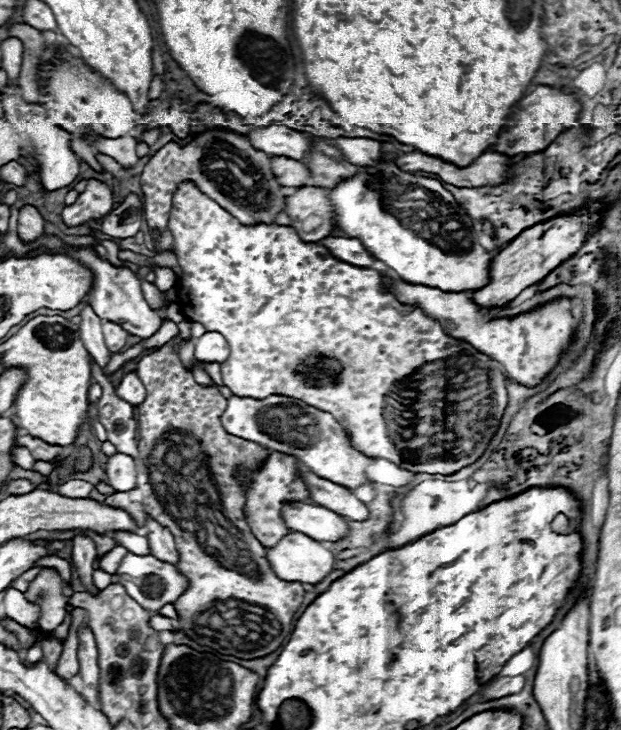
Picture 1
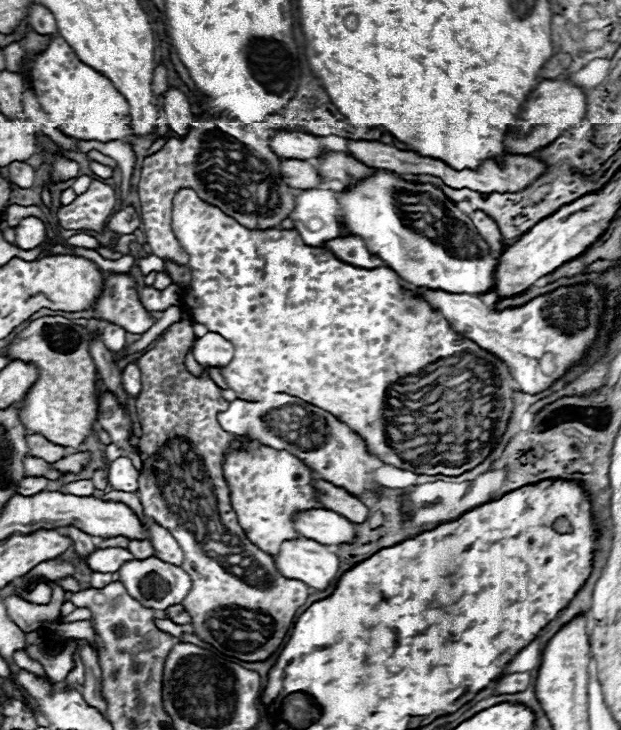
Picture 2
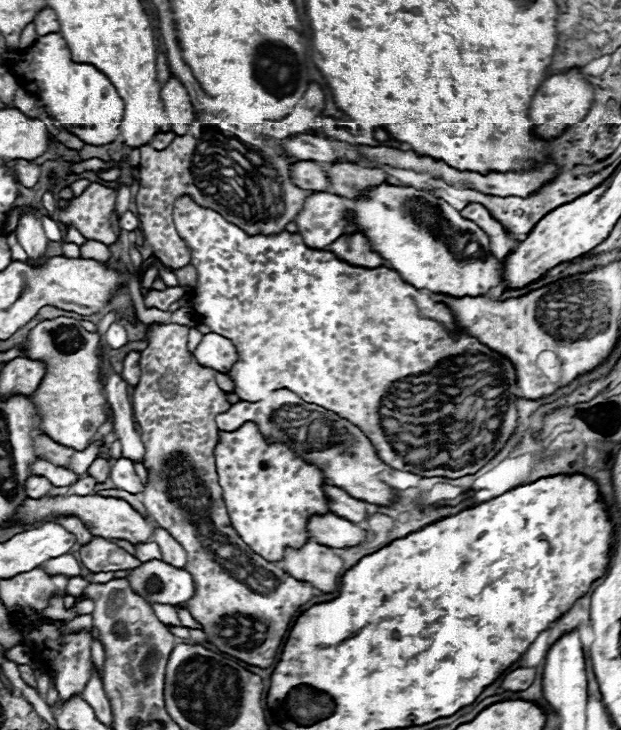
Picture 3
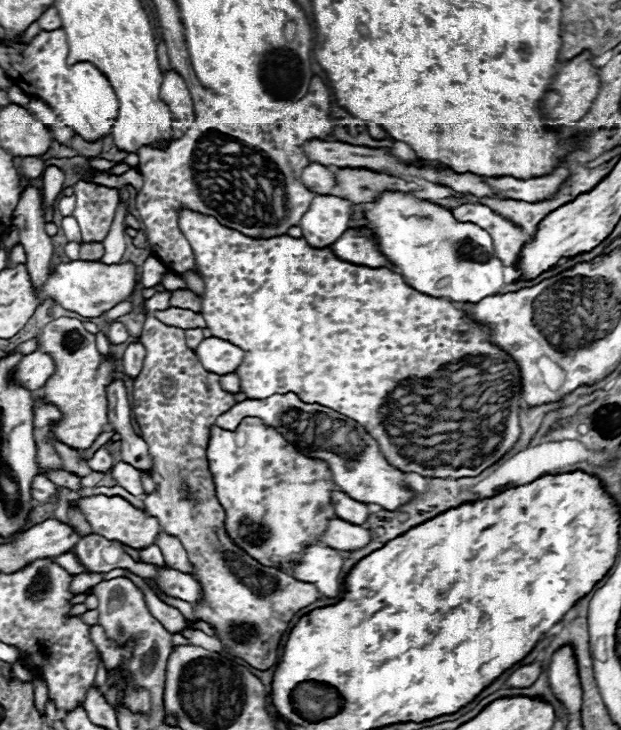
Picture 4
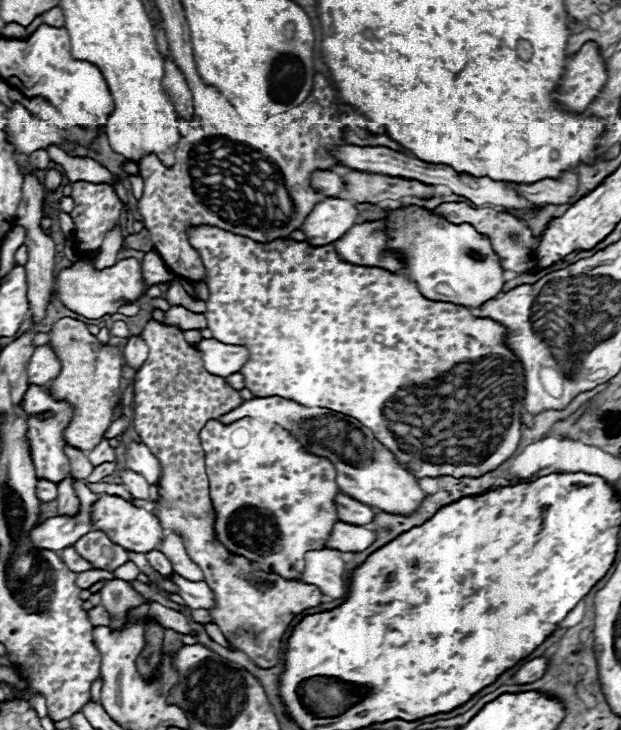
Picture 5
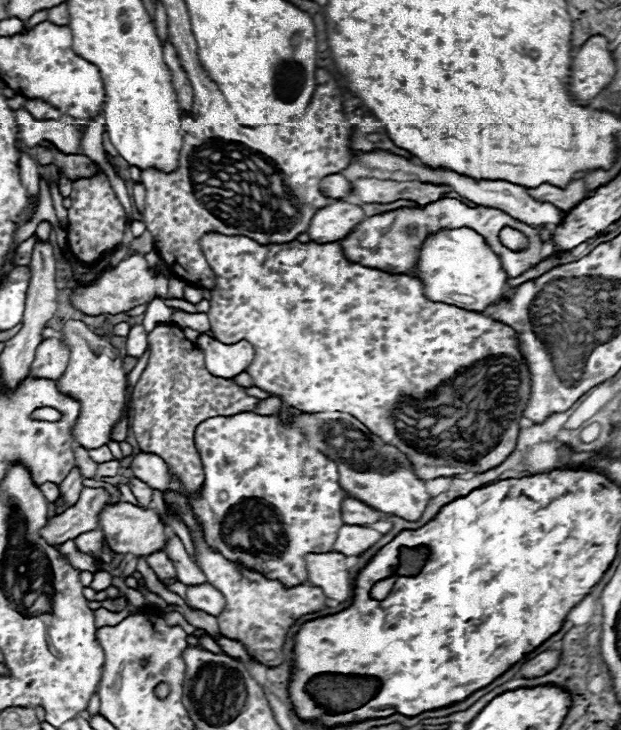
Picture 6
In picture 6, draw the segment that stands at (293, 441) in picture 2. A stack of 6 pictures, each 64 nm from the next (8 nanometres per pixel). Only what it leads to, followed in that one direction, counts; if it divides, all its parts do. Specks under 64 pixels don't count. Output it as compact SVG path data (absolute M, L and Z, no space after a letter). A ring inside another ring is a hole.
M266 398L264 402L260 402L260 406L254 410L258 414L276 414L276 408L280 408L280 400L278 398ZM344 412L300 414L300 418L296 418L296 428L306 434L306 438L312 438L312 444L338 464L340 486L348 492L348 496L372 506L374 510L408 522L418 522L422 518L424 508L432 498L426 492L424 480L414 474L414 466L406 454L384 444L354 416Z

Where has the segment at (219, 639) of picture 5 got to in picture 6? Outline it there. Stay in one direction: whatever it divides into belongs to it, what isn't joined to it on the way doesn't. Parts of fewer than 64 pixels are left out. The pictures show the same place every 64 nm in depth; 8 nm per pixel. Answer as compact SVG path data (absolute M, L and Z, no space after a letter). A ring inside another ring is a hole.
M220 638L218 640L218 644L222 646L222 650L228 654L228 656L232 656L232 658L240 658L240 660L244 660L244 662L250 662L250 660L254 660L248 652L246 652L246 648L238 642L238 640L230 640L230 638Z

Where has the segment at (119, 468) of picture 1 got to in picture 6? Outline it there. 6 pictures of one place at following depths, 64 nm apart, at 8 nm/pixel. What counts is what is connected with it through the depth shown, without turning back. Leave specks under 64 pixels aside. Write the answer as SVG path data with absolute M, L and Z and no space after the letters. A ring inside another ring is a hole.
M132 478L128 484L130 484L132 494L134 494L136 500L138 500L138 506L148 508L150 502L152 502L152 488L146 486L146 484L144 484L142 480L138 480L138 478Z

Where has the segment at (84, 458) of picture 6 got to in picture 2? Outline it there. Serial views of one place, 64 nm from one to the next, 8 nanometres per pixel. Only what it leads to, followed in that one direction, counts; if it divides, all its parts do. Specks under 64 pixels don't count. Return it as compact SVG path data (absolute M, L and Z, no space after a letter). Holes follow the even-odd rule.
M30 434L28 436L28 446L30 446L30 454L34 458L42 458L50 464L62 460L68 456L68 450L64 446L58 446L58 444L52 444L50 440L46 440L44 436L40 434Z

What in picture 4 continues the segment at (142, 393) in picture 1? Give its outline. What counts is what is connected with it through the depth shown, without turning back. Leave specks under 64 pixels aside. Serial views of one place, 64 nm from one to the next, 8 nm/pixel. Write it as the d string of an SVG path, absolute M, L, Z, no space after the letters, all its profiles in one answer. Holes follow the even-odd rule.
M140 342L128 344L128 348L126 348L126 352L124 352L124 358L122 358L124 374L136 378L136 376L140 374L140 370L142 370L144 356L146 356L146 348L144 348Z

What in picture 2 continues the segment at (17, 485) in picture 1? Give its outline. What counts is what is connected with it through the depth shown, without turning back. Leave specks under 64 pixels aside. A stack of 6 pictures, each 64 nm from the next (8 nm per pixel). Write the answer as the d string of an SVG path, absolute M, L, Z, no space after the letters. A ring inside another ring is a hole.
M28 476L22 482L18 482L18 494L22 494L22 496L34 496L34 494L46 490L46 484L48 484L48 480L42 478L42 476L40 478Z

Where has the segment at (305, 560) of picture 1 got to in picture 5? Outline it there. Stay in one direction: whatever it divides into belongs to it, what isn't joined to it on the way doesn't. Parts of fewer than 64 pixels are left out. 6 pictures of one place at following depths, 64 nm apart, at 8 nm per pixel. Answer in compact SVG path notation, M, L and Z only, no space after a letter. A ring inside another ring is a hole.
M310 550L306 554L306 566L302 572L302 582L314 584L322 594L338 600L348 596L348 586L344 578L344 560L338 550Z

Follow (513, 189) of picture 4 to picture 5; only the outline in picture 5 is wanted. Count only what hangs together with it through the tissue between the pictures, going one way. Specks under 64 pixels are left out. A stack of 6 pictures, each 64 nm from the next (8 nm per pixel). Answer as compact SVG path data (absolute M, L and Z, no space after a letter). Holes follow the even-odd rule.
M574 172L566 174L562 180L554 182L550 178L534 184L516 184L516 190L532 204L558 204L568 206L570 198L578 190L578 176Z

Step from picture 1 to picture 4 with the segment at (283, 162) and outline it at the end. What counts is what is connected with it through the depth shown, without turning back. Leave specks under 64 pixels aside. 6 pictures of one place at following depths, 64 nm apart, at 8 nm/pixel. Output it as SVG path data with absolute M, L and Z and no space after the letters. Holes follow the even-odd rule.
M310 164L302 172L302 182L310 186L316 194L332 194L332 188L336 186L336 176L322 164Z

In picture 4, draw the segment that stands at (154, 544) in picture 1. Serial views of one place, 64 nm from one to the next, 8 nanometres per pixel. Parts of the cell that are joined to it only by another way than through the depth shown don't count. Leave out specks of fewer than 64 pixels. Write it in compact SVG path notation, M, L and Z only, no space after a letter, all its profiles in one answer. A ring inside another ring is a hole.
M160 532L156 546L162 550L162 554L164 554L164 558L166 558L166 564L168 564L170 568L180 570L180 572L190 574L190 576L196 578L194 568L192 568L192 564L190 564L190 560L188 560L188 554L186 554L184 546L180 544L180 540L178 540L176 536L170 536L170 534L166 534L166 532Z

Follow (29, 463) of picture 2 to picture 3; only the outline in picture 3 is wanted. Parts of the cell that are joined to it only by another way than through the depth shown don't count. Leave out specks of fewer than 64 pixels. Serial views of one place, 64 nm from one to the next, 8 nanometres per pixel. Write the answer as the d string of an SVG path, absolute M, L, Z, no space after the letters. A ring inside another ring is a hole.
M46 460L34 462L32 474L46 476L54 486L72 486L74 482L78 482L78 474L74 474L72 470L66 470L62 466L54 466L54 464L46 462Z

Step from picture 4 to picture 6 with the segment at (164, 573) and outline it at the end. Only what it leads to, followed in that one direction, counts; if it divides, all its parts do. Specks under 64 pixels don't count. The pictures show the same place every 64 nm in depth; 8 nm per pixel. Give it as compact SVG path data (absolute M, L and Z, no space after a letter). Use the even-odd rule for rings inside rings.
M212 584L188 586L186 598L188 598L190 606L194 606L194 608L210 614L210 616L218 616L226 608L226 600L224 600L222 592L216 590Z

